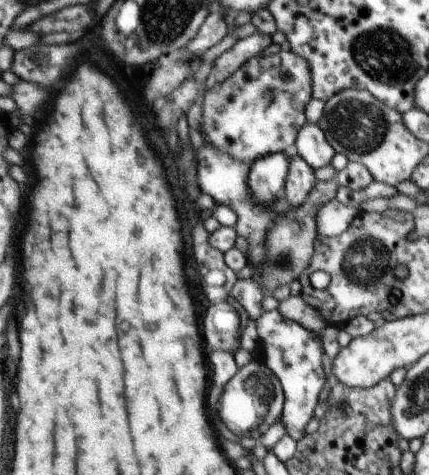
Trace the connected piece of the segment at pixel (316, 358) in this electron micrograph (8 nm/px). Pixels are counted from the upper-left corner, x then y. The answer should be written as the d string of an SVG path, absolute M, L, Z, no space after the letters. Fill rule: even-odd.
M278 309L266 312L256 320L258 343L256 347L261 353L262 361L281 379L285 391L283 415L280 417L286 433L292 436L295 442L304 435L304 426L316 407L318 393L325 380L322 372L322 346L318 334L304 329L299 323L292 321Z

